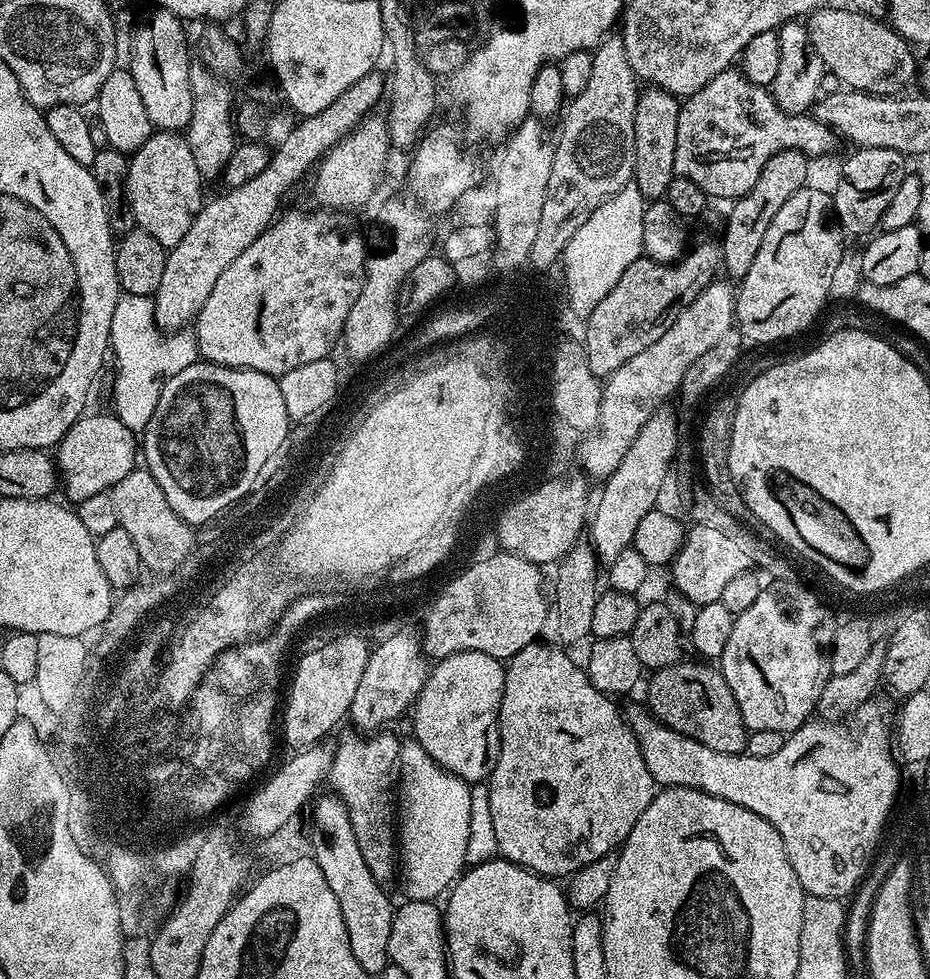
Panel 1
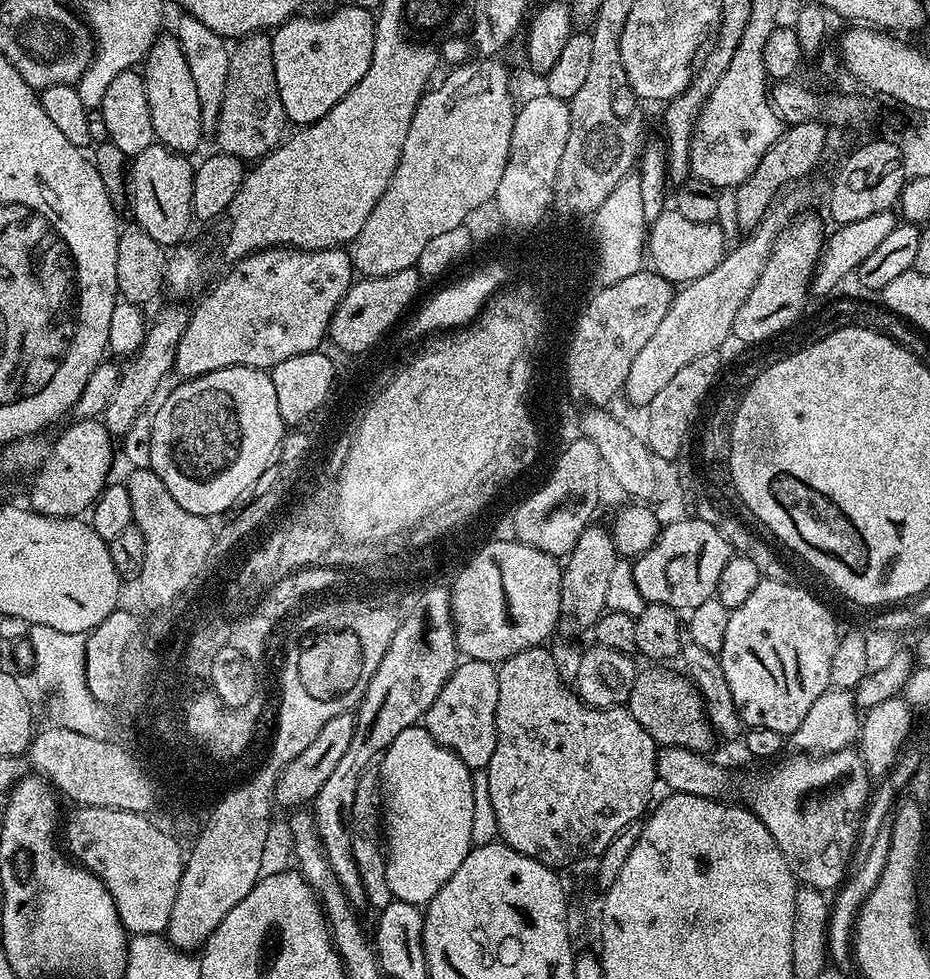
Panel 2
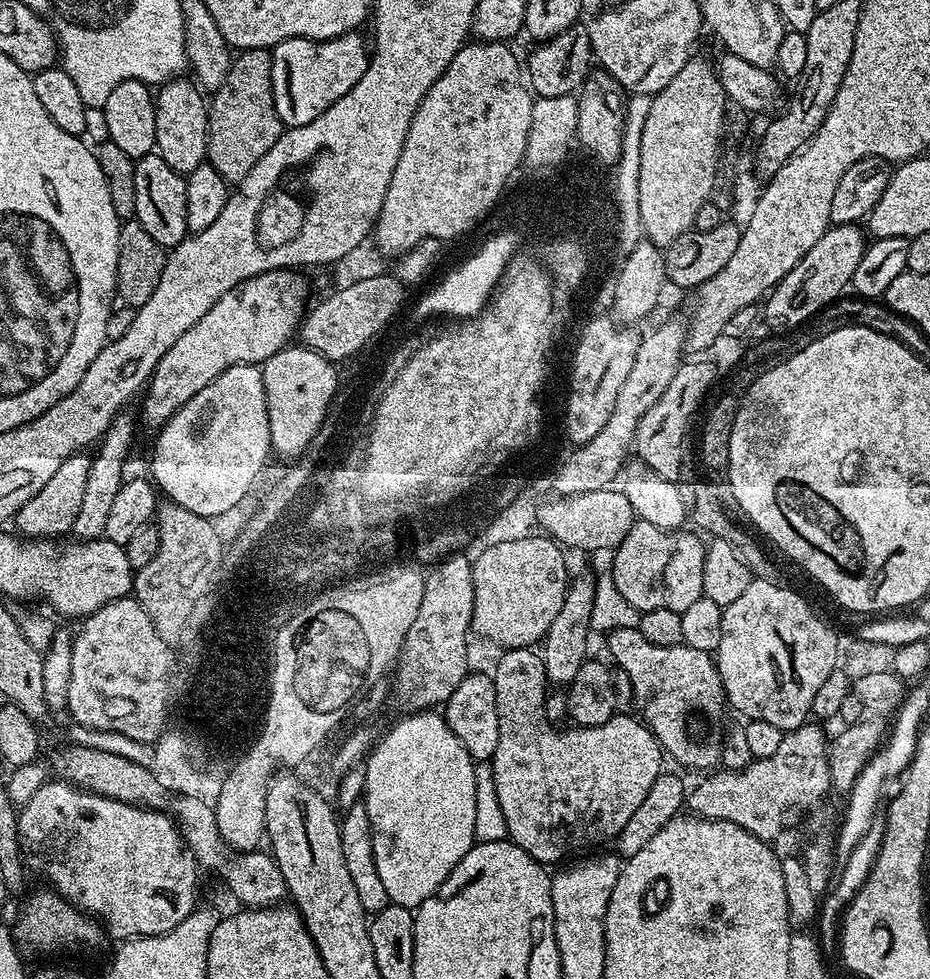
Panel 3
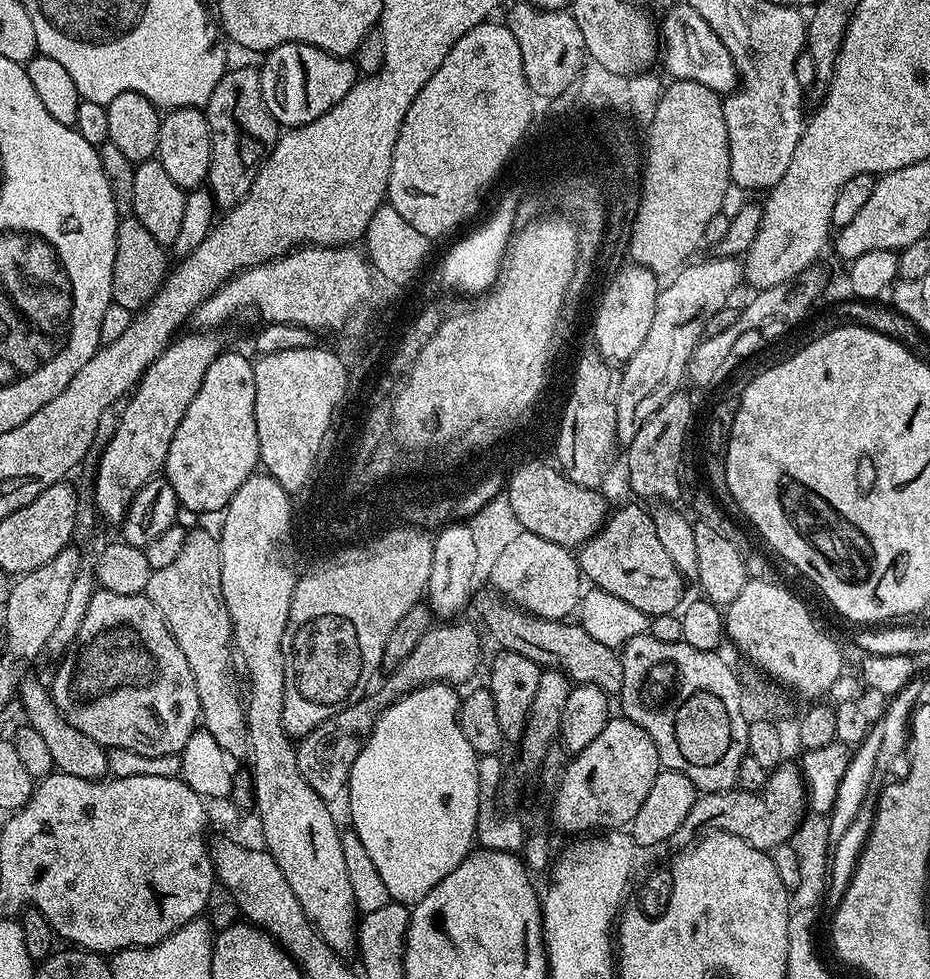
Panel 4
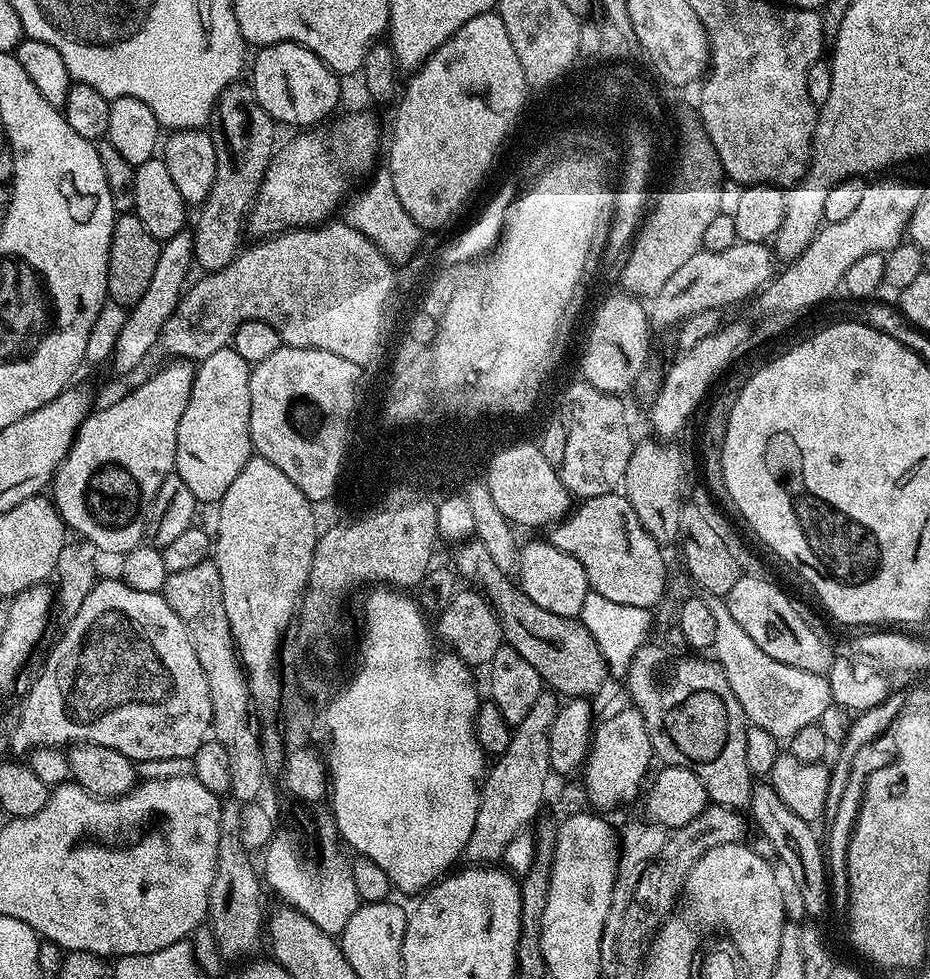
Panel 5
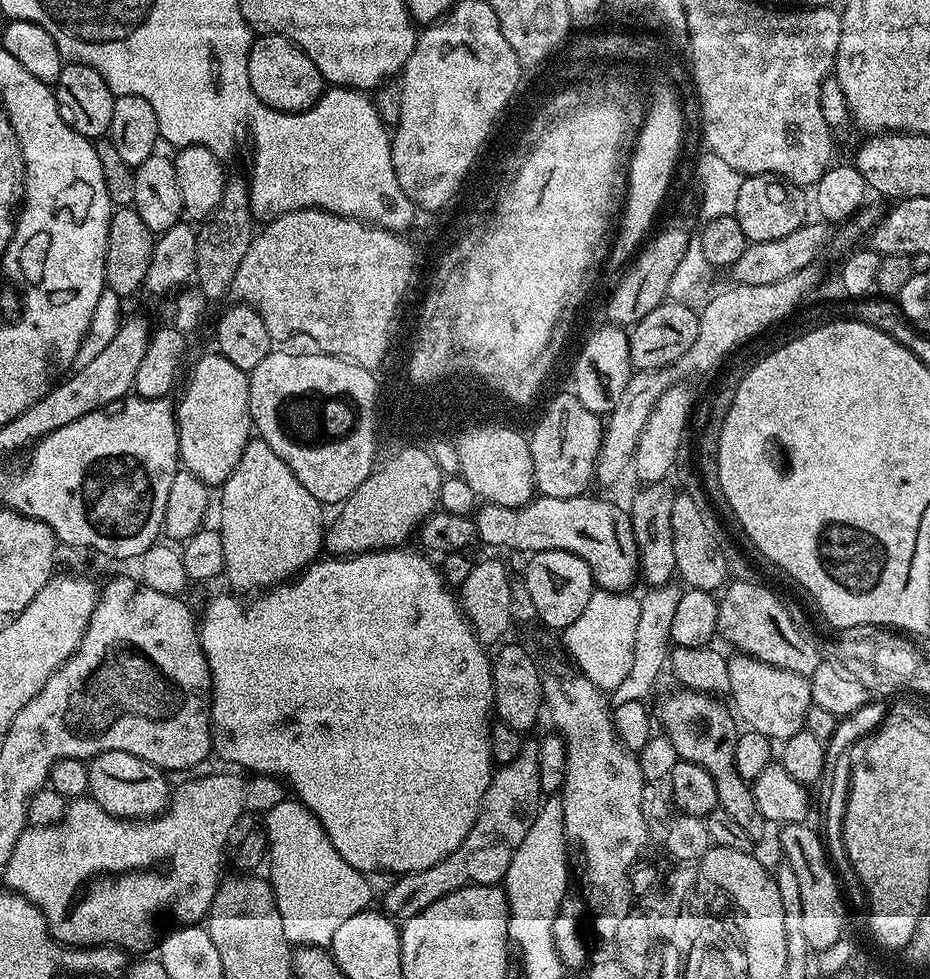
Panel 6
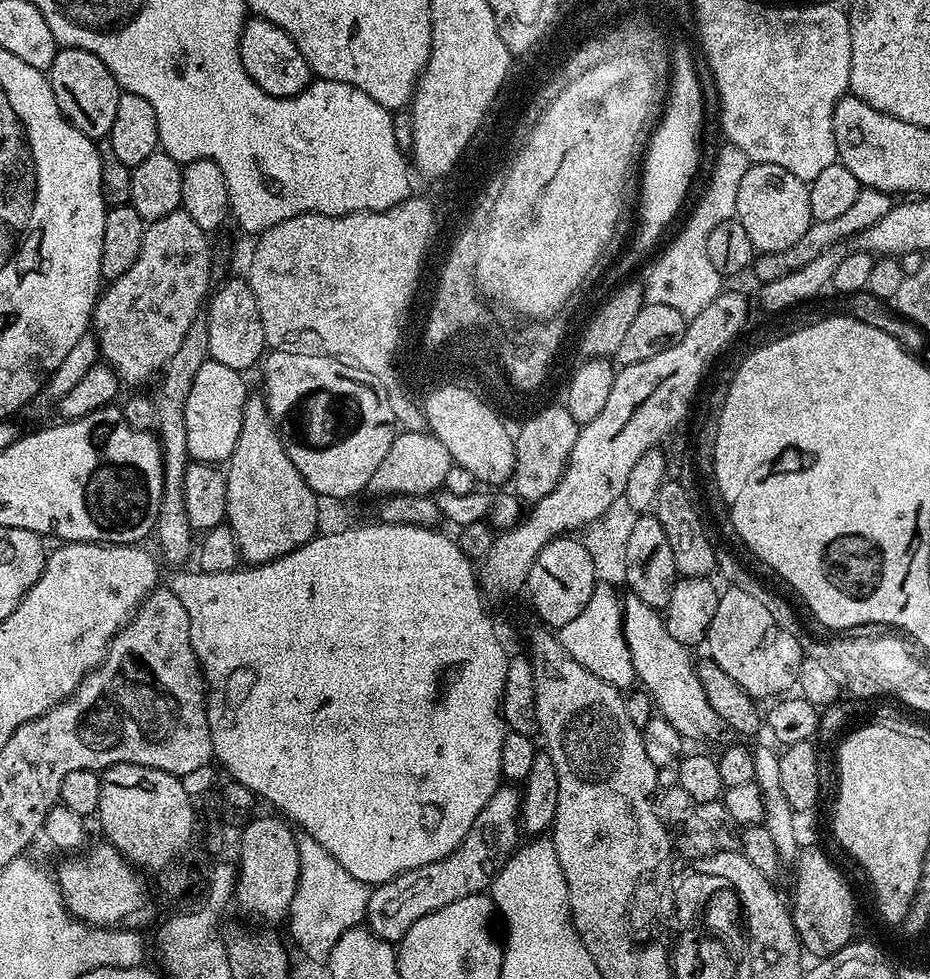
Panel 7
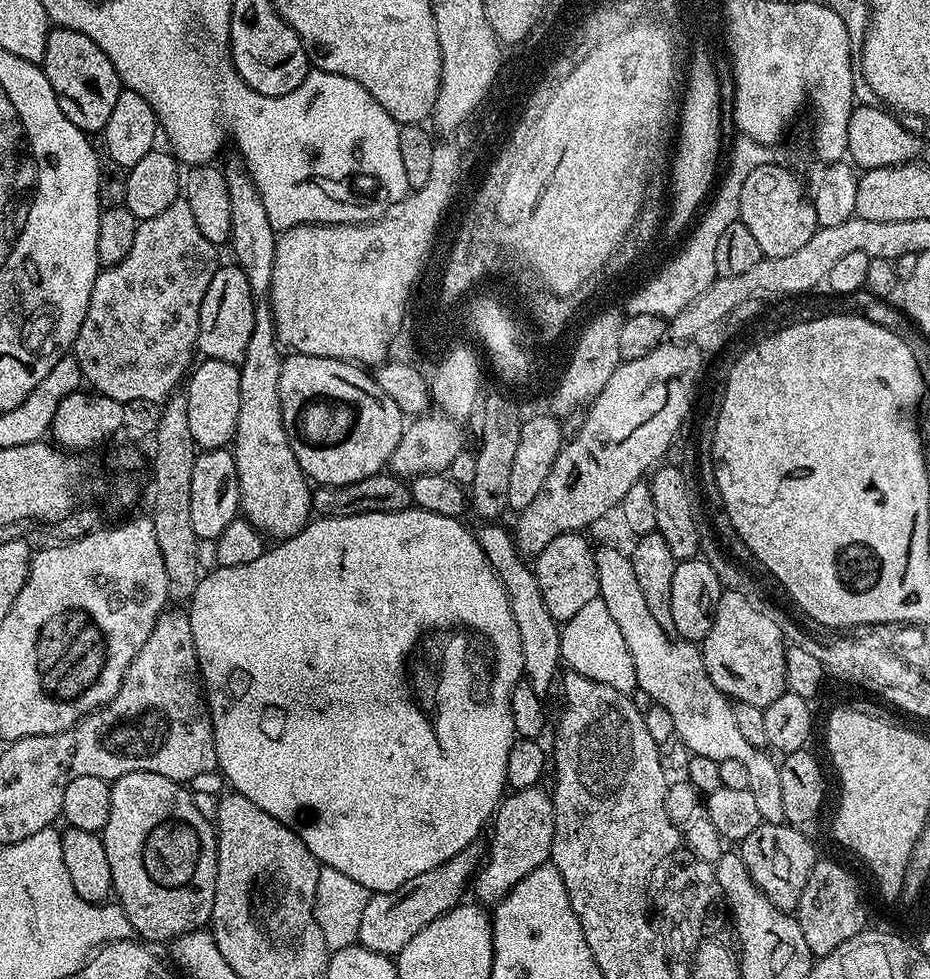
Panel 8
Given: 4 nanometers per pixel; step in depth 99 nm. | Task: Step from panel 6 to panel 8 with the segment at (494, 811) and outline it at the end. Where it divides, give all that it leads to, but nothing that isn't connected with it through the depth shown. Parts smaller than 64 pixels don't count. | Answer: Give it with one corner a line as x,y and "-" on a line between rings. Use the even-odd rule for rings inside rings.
474,843
444,864
434,866
434,870
426,870
426,874
418,874
418,878
410,878
410,882
398,886
398,890
371,893
366,910
362,910
362,922
358,925
358,943
366,950
395,958
402,946
422,930
422,926
430,926
434,918
446,914
465,899
464,891
467,888
469,891
481,864
482,848
479,843

